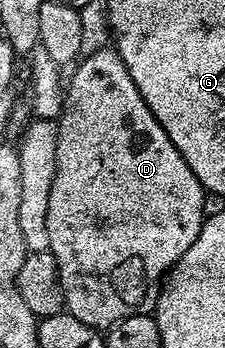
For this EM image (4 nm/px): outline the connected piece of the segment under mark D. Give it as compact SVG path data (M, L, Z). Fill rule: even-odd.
M106 46L97 52L88 53L76 65L73 77L68 77L67 87L64 89L65 103L61 106L61 114L56 121L57 126L57 169L55 178L51 182L51 198L47 202L47 238L49 247L47 251L57 259L57 273L61 283L61 299L64 311L69 312L79 322L98 330L108 330L119 320L126 320L129 316L149 314L157 307L157 295L161 292L161 285L169 271L187 254L187 246L199 238L199 230L205 224L205 188L191 174L191 166L175 150L175 142L167 138L167 130L159 126L155 114L143 102L131 74L127 74L127 66L123 66L123 60L112 47Z

